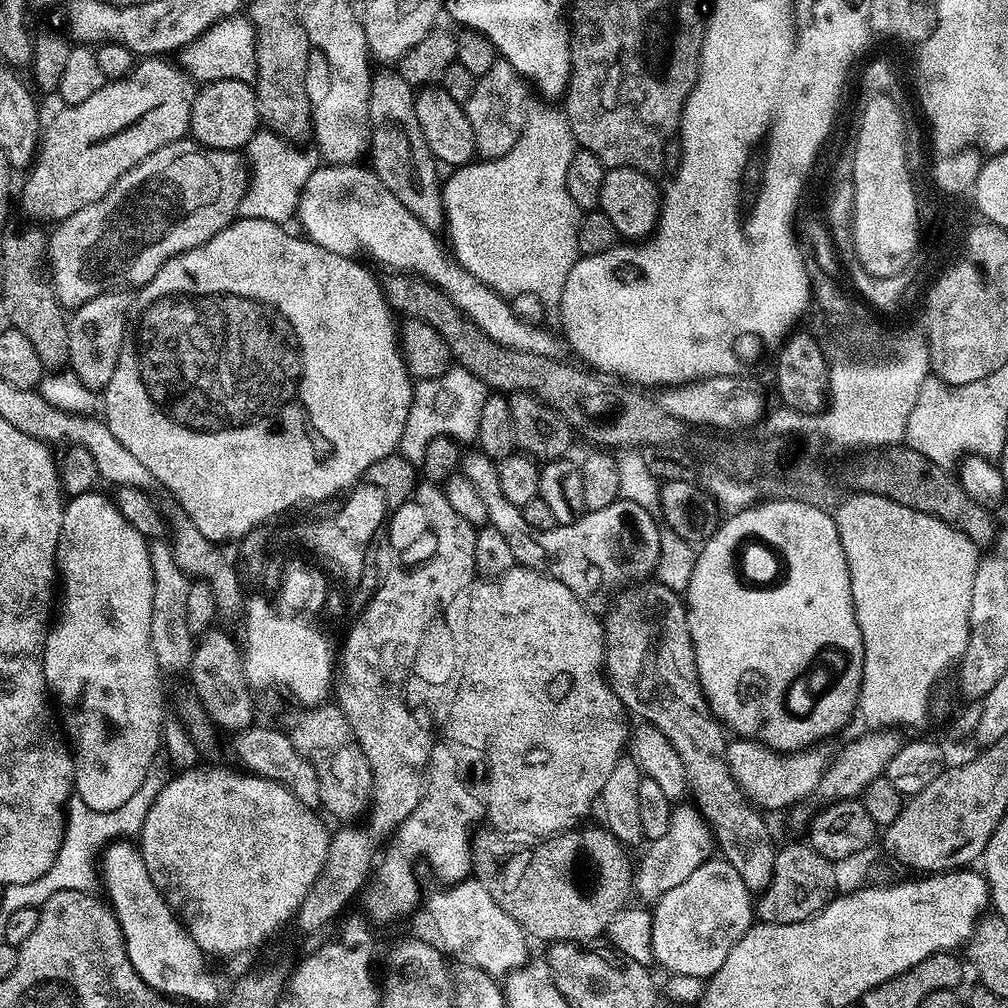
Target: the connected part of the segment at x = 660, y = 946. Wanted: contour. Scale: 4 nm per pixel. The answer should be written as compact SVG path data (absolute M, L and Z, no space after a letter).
M710 858L686 882L678 882L674 890L666 890L660 900L655 901L652 914L652 959L665 968L665 973L677 976L690 974L707 978L713 976L726 962L726 954L738 943L754 923L754 894L742 882L742 877L730 862L722 858Z

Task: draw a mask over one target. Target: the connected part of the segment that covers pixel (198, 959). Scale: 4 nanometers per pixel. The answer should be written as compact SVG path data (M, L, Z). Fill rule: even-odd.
M128 838L109 844L99 857L98 876L102 881L102 888L104 884L105 890L108 891L107 903L111 904L112 913L120 923L126 954L134 970L138 970L142 982L146 982L146 986L177 1002L189 1000L192 1004L212 1004L216 999L219 1001L220 988L216 985L211 970L208 969L209 961L206 959L205 952L198 946L198 942L194 942L194 938L184 929L183 924L176 919L176 913L162 898L158 886L154 886L154 878L150 878L150 870L146 870L146 862L142 858L139 847Z

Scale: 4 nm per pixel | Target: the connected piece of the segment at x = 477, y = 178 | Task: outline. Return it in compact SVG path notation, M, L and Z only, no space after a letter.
M540 108L534 112L527 117L518 142L503 160L473 163L443 181L444 222L452 243L451 255L474 274L478 282L505 298L534 294L545 310L556 314L560 310L566 278L570 278L570 270L580 256L578 230L582 213L570 199L570 190L566 190L566 170L570 170L570 158L574 158L578 145L563 111Z

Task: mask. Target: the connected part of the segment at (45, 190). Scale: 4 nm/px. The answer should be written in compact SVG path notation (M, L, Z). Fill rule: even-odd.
M168 58L141 59L139 63L137 63L136 67L132 69L132 73L130 73L130 75L128 75L126 78L122 78L121 80L107 81L102 86L102 90L98 90L98 94L94 94L91 98L86 98L86 102L78 102L77 104L69 104L67 106L61 107L61 112L58 113L57 116L49 122L49 124L47 121L46 127L43 129L42 132L42 149L39 151L38 159L35 161L35 164L31 167L30 173L32 172L32 177L29 178L28 182L24 186L24 204L26 207L28 207L29 214L32 215L34 219L36 219L33 221L44 222L40 220L52 220L51 222L59 222L65 220L66 218L70 218L70 214L78 214L78 210L82 210L86 206L90 206L94 202L98 202L100 199L102 199L107 194L107 192L114 186L114 182L118 182L118 178L122 178L122 174L126 174L131 168L133 168L134 166L138 166L138 162L142 162L150 154L154 154L154 150L158 150L159 148L161 148L162 146L166 146L167 144L172 144L175 140L183 140L189 135L190 125L192 123L192 103L196 101L198 88L197 85L193 83L193 81L190 79L188 73L180 67L179 63L172 61L171 64L170 61L171 59Z

